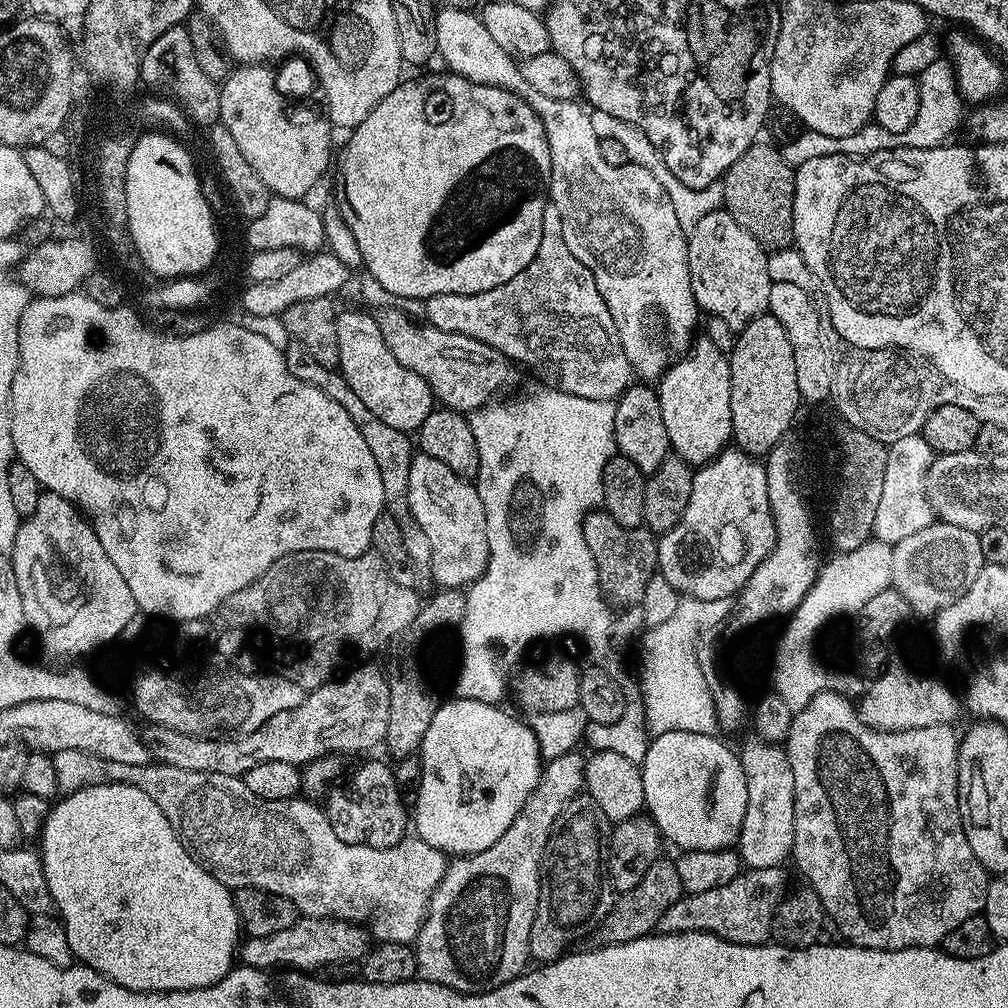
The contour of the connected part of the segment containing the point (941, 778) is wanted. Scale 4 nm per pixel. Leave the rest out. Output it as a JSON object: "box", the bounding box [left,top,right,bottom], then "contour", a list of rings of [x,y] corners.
{"box":[786,690,990,952],"contour":[[[840,690],[818,693],[804,709],[797,711],[792,717],[786,751],[790,770],[794,770],[794,842],[791,859],[796,860],[800,872],[809,880],[811,891],[818,894],[827,919],[838,922],[841,937],[851,947],[873,948],[883,952],[893,952],[903,948],[935,948],[943,945],[946,934],[954,930],[954,926],[962,926],[966,918],[981,915],[984,911],[984,899],[990,873],[984,869],[982,862],[974,858],[974,850],[970,850],[970,842],[966,842],[966,834],[960,817],[958,806],[958,754],[960,742],[958,732],[952,724],[926,726],[918,730],[902,730],[901,732],[883,732],[872,728],[858,711],[857,705],[844,697]]]}

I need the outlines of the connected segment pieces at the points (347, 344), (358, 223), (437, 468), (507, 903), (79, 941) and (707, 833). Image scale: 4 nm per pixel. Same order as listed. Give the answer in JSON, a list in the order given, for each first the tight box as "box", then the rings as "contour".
[{"box":[336,311,434,433],"contour":[[[341,311],[336,318],[338,326],[338,358],[341,376],[362,398],[362,406],[370,410],[386,426],[394,426],[394,430],[415,433],[426,422],[428,415],[434,411],[434,397],[430,386],[414,374],[414,370],[406,370],[382,339],[382,330],[378,326],[375,315],[368,312]]]},{"box":[338,70,552,302],"contour":[[[441,70],[437,76],[420,76],[417,80],[405,79],[394,90],[390,90],[390,94],[386,94],[386,98],[382,98],[382,102],[378,102],[378,106],[374,106],[374,110],[370,110],[370,114],[366,114],[366,118],[358,127],[351,129],[349,136],[352,137],[345,142],[344,149],[341,152],[339,149],[338,152],[338,164],[340,160],[340,193],[338,193],[340,213],[346,218],[346,226],[350,226],[350,230],[354,230],[354,239],[357,240],[358,246],[362,250],[366,272],[373,275],[374,278],[378,278],[378,281],[382,282],[382,286],[391,294],[421,302],[434,294],[482,294],[482,290],[494,290],[494,286],[502,286],[506,282],[510,282],[510,278],[514,278],[514,274],[518,274],[522,270],[526,270],[526,266],[530,266],[534,254],[538,254],[538,242],[542,242],[542,214],[550,202],[552,171],[550,170],[550,146],[546,142],[546,134],[540,121],[540,115],[528,105],[525,97],[518,96],[514,92],[507,92],[505,88],[499,88],[493,84],[471,84],[466,78],[457,76],[454,72]]]},{"box":[408,454,488,589],"contour":[[[423,454],[413,455],[412,465],[410,466],[410,486],[408,487],[408,508],[412,511],[414,522],[422,530],[422,534],[426,534],[426,539],[430,542],[430,558],[432,566],[430,569],[431,579],[437,580],[441,589],[455,588],[463,589],[465,586],[472,584],[483,574],[488,565],[488,543],[486,542],[486,510],[482,510],[482,498],[478,498],[478,490],[475,483],[471,479],[454,474],[454,470],[450,470],[450,466],[438,462],[438,458],[430,458]]]},{"box":[414,750,586,992],"contour":[[[576,750],[567,752],[543,765],[538,786],[534,786],[530,798],[526,798],[526,806],[522,806],[518,818],[510,822],[510,830],[506,830],[494,846],[449,863],[428,904],[428,917],[414,941],[416,970],[423,979],[459,992],[489,992],[510,982],[529,967],[530,926],[540,897],[540,865],[544,862],[544,851],[554,835],[556,819],[567,810],[568,803],[579,792],[585,791],[586,760],[578,753]]]},{"box":[38,784,242,992],"contour":[[[99,784],[67,793],[60,799],[51,805],[48,817],[44,819],[44,827],[38,837],[38,851],[44,862],[46,886],[50,886],[52,903],[64,923],[66,942],[70,942],[73,957],[83,967],[93,968],[107,980],[113,980],[118,986],[135,992],[185,992],[191,988],[214,986],[222,978],[226,978],[226,974],[237,963],[238,945],[242,940],[233,893],[222,882],[218,882],[218,878],[214,878],[207,867],[184,847],[184,841],[172,829],[166,814],[158,810],[158,802],[154,802],[154,798],[146,794],[146,790],[138,790],[138,786],[129,784]]]},{"box":[640,731,716,851],"contour":[[[674,731],[654,736],[649,741],[645,758],[640,765],[641,772],[643,774],[643,796],[645,809],[658,826],[661,835],[667,841],[669,839],[672,843],[676,844],[678,846],[677,849],[680,849],[681,851],[716,850],[716,768],[712,768],[712,764],[704,764],[704,734]]]}]

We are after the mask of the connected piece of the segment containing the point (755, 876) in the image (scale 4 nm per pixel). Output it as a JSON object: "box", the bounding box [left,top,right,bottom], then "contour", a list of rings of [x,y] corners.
{"box":[656,867,789,946],"contour":[[[783,867],[748,868],[741,871],[734,882],[718,886],[718,890],[702,890],[682,895],[678,902],[674,902],[674,906],[670,906],[670,910],[666,910],[666,914],[662,914],[662,918],[658,918],[656,932],[665,932],[668,936],[684,936],[687,932],[713,932],[724,939],[721,941],[732,946],[765,943],[772,931],[776,907],[784,899],[789,887],[784,871]]]}

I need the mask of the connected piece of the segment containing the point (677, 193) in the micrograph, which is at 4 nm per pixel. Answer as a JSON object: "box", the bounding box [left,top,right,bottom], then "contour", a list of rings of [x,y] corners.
{"box":[590,110,724,233],"contour":[[[606,110],[590,111],[590,123],[594,126],[594,134],[614,138],[624,147],[629,164],[637,164],[659,175],[662,190],[666,190],[666,194],[670,194],[674,214],[678,214],[678,226],[682,226],[684,233],[692,232],[694,226],[698,226],[699,220],[706,218],[706,214],[724,208],[723,183],[717,182],[705,188],[682,186],[682,182],[678,182],[678,178],[674,178],[674,174],[670,174],[670,166],[664,164],[659,148],[654,146],[654,142],[650,142],[650,138],[646,138],[646,134],[642,130],[638,130],[638,126],[634,126],[630,122],[622,122],[622,118],[614,118],[614,114],[606,114]]]}

